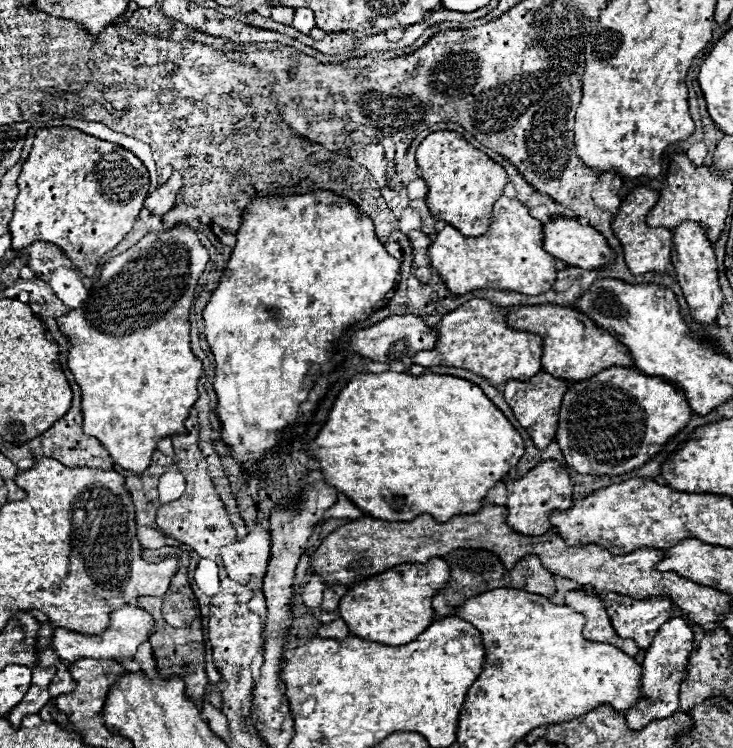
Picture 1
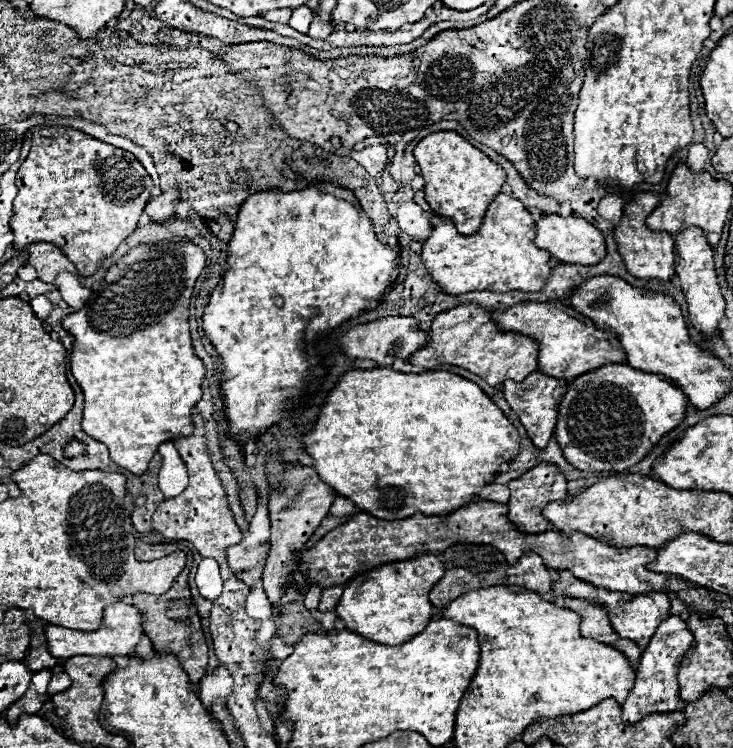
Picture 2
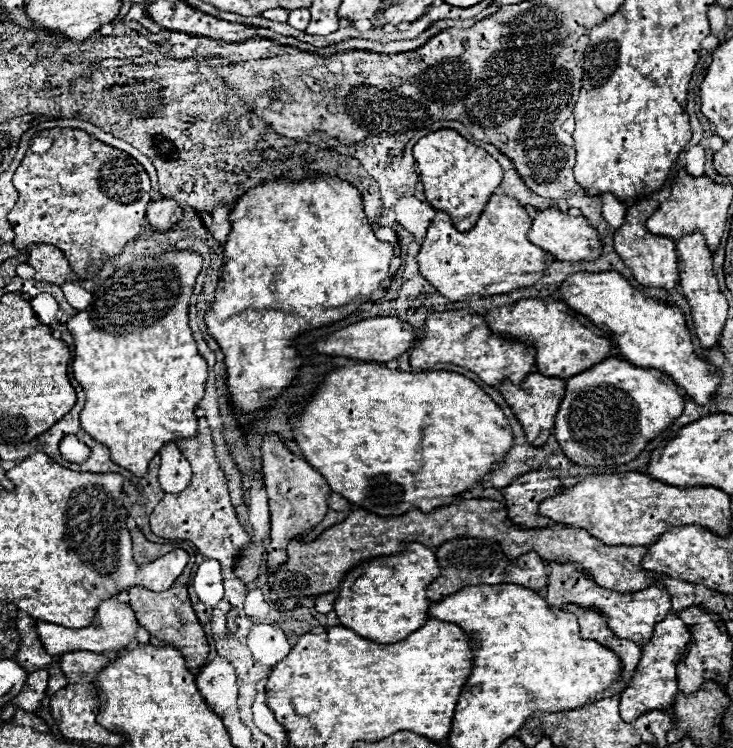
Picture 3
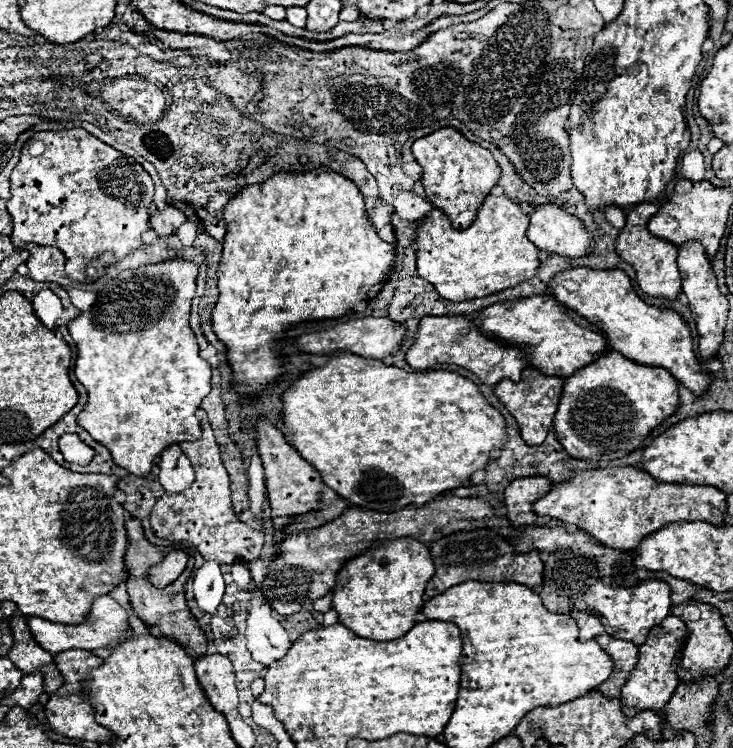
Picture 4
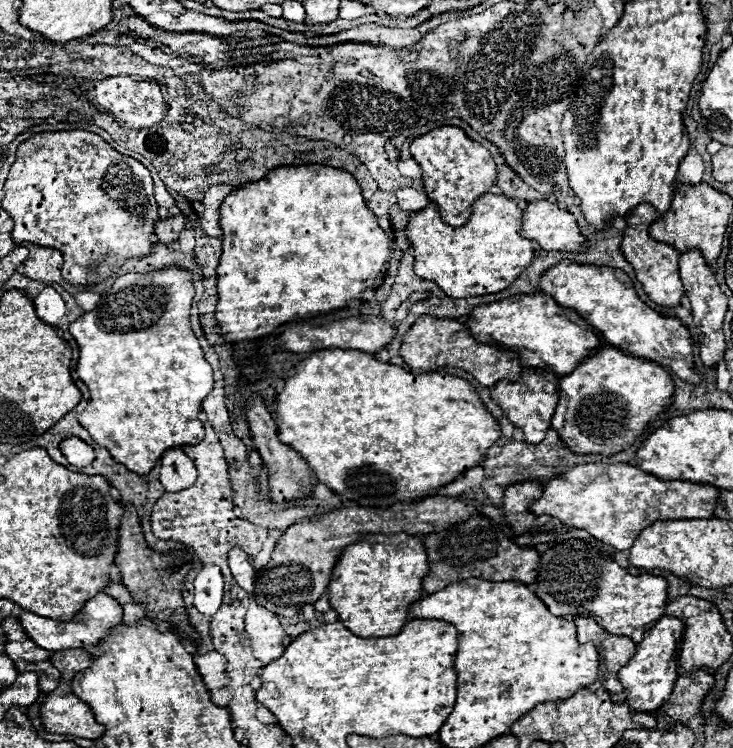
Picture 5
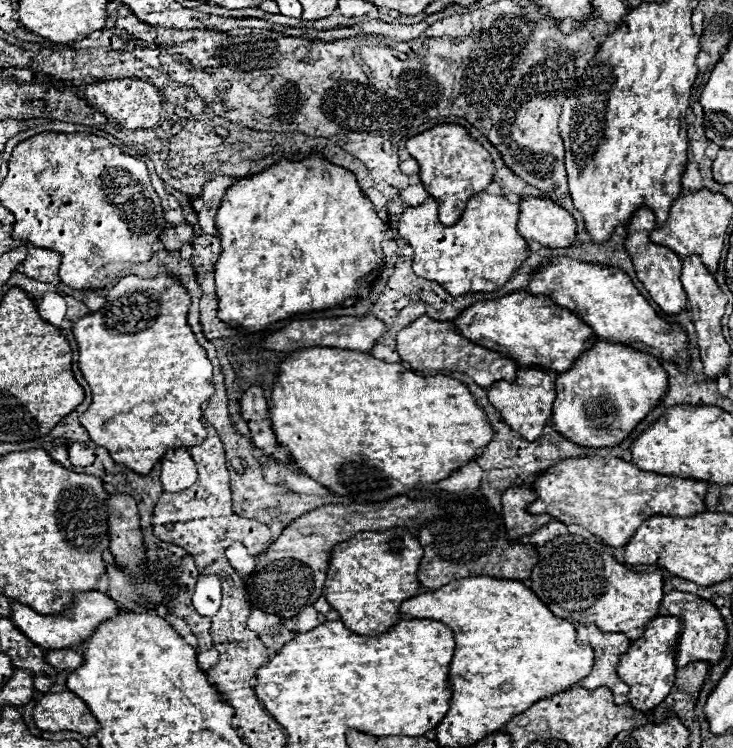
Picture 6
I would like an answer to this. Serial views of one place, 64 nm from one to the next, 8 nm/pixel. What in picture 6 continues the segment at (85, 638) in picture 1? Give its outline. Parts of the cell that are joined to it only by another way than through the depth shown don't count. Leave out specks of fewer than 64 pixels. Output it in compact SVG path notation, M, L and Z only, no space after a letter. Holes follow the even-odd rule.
M90 590L90 592L78 592L72 600L70 608L64 608L60 614L56 616L44 616L34 612L30 606L20 604L20 602L12 602L12 622L20 628L20 632L24 636L28 636L34 644L38 644L44 650L60 650L60 648L70 648L70 646L78 646L84 638L90 636L92 630L96 630L96 624L100 624L102 620L110 620L112 616L116 616L118 612L118 604L98 592L98 590Z

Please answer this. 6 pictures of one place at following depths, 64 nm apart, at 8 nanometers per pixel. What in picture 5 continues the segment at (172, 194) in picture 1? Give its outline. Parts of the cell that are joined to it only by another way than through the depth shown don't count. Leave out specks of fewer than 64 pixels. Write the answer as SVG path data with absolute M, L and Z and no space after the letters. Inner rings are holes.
M172 216L172 218L168 218L168 220L156 222L156 236L158 236L158 242L174 244L176 240L180 240L180 234L184 232L186 222L188 222L188 220L186 220L184 216Z

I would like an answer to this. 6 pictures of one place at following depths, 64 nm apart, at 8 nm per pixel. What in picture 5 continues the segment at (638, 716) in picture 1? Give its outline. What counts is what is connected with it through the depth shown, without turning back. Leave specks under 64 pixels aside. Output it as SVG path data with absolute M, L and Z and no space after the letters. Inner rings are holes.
M662 616L644 634L642 642L636 644L634 656L618 672L618 678L620 678L622 686L626 688L626 702L630 704L630 708L642 710L642 712L652 712L652 710L658 710L664 704L664 700L670 696L674 682L678 678L676 666L678 666L678 650L680 650L682 636L684 636L684 622L680 618Z

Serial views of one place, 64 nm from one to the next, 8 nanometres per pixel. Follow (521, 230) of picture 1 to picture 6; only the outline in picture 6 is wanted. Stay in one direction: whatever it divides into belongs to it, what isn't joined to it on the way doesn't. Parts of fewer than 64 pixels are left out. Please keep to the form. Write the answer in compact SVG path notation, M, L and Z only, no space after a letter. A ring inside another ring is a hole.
M478 192L468 200L464 214L452 226L444 226L438 220L438 202L434 198L404 208L398 220L398 232L414 248L414 272L438 282L452 296L462 296L502 288L508 276L528 258L528 244L516 232L516 222L518 204L502 196Z

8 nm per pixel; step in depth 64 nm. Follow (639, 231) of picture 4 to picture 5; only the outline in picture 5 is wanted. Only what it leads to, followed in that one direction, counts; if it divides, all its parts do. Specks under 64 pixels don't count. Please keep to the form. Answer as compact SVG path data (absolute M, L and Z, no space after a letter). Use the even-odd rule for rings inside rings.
M640 204L640 208L634 208L626 218L626 232L624 232L620 250L624 252L626 260L634 266L636 278L644 286L644 292L650 296L650 300L654 300L658 306L664 306L664 308L676 308L676 306L680 306L680 300L684 296L684 288L682 288L680 276L678 276L680 254L672 246L650 238L648 228L652 226L652 222L656 218L658 218L658 212L648 204Z

